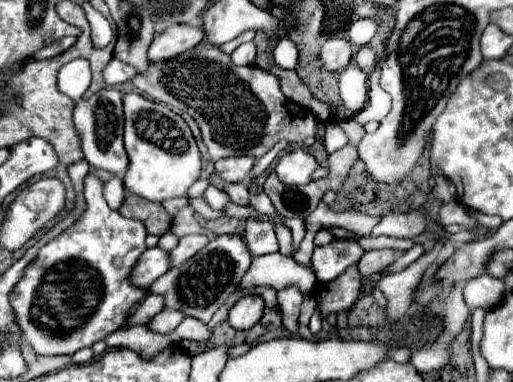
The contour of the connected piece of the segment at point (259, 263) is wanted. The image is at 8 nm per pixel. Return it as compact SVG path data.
M270 253L264 257L254 257L252 267L244 275L244 281L240 283L240 289L258 285L270 285L274 289L296 285L304 295L308 295L314 291L316 277L312 271L300 267L292 257Z

